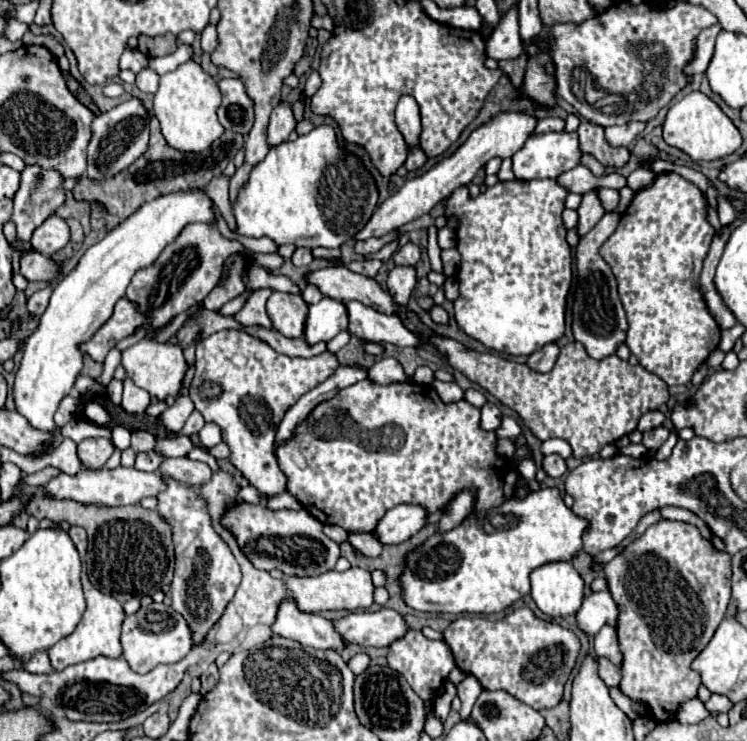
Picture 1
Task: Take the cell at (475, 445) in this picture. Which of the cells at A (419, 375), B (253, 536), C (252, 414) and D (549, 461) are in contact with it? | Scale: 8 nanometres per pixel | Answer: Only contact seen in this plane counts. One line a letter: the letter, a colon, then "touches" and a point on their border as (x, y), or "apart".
A: touches (422, 384)
B: touches (313, 515)
C: touches (281, 469)
D: apart

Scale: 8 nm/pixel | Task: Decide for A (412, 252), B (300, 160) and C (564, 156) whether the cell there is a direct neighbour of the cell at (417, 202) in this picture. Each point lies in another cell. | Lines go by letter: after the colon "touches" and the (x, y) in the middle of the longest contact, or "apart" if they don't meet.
A: apart
B: touches (366, 222)
C: touches (523, 145)

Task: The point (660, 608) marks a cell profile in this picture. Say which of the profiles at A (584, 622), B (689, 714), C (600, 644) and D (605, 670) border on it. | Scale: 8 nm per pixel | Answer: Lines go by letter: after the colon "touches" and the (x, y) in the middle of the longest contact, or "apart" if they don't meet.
A: touches (617, 606)
B: touches (681, 705)
C: touches (618, 646)
D: touches (621, 675)

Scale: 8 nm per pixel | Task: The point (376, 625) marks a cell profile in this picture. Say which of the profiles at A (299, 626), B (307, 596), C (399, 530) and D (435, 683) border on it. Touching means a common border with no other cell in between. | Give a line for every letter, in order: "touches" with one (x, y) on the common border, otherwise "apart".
A: touches (339, 633)
B: touches (358, 610)
C: apart
D: touches (399, 638)

